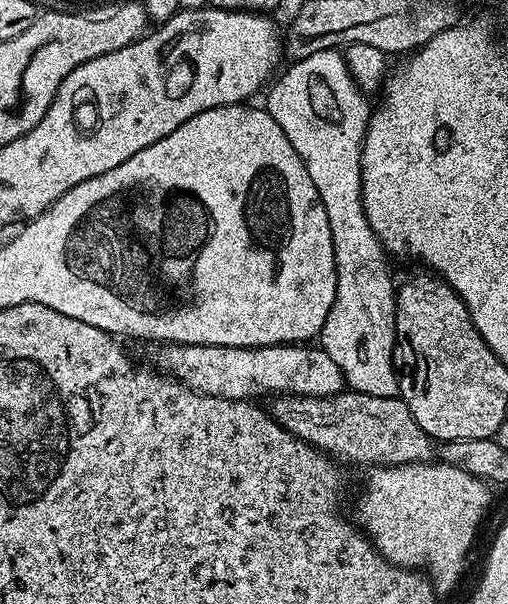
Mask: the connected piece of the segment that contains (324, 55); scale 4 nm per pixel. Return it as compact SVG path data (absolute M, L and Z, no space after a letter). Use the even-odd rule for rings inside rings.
M326 48L317 54L309 54L309 58L294 61L290 66L292 68L283 77L280 75L270 85L271 93L267 96L265 107L273 122L277 122L281 130L285 130L285 138L293 142L297 158L305 162L305 170L309 170L309 178L313 178L313 186L317 186L317 194L325 206L325 215L329 218L329 230L333 234L337 294L333 310L329 310L329 318L325 318L325 326L321 326L317 344L325 354L329 354L329 358L333 358L333 362L337 362L346 387L350 391L377 394L377 398L399 396L399 374L395 370L397 280L391 277L392 261L377 234L373 234L373 226L369 226L361 194L361 154L363 139L371 121L373 104L367 101L370 99L351 76L342 51Z

